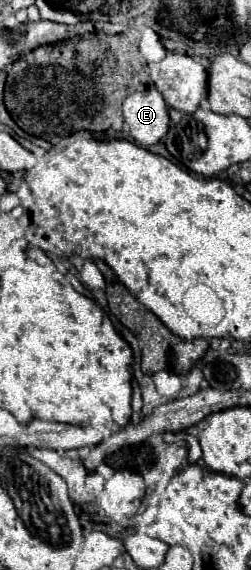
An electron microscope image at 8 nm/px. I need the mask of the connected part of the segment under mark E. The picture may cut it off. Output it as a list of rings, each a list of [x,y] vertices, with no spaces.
[[[153,86],[127,96],[123,102],[123,116],[129,134],[143,146],[161,140],[169,128],[167,104]]]

